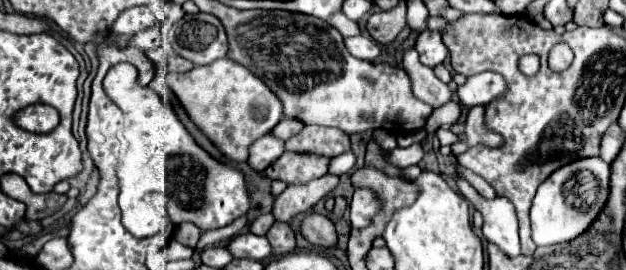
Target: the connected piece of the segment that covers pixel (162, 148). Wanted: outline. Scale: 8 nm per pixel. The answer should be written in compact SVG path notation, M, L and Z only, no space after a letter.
M117 64L117 66L113 66L109 72L107 72L107 76L105 76L105 80L103 80L103 88L105 88L105 92L113 98L113 102L123 110L123 114L125 114L125 118L127 118L127 124L125 124L125 128L123 128L123 138L127 140L127 152L125 152L125 156L121 158L121 162L119 162L119 166L117 166L117 178L119 178L119 192L118 195L118 204L122 213L122 224L123 224L123 214L129 210L129 208L143 208L147 202L149 202L149 198L152 197L153 192L163 192L167 198L169 198L169 202L167 202L167 212L169 212L169 218L171 218L171 222L173 224L181 224L181 222L193 222L195 226L199 226L201 230L213 230L213 228L223 228L223 226L227 226L227 224L231 224L235 218L239 218L239 216L243 216L247 210L249 210L249 194L247 194L247 190L245 190L245 178L243 178L243 172L241 170L237 170L233 164L227 164L227 162L219 162L219 160L215 160L209 152L205 152L197 142L195 142L195 138L189 134L189 130L181 124L181 120L177 118L177 114L175 114L175 110L173 110L173 106L169 104L169 102L163 102L161 100L161 96L153 90L153 88L141 88L137 82L135 82L135 68L131 66L131 64Z

